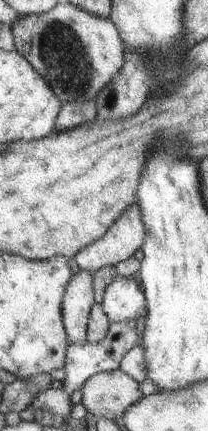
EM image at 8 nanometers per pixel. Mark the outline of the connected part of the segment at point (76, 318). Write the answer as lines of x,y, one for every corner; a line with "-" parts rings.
82,270
72,275
63,293
63,323
70,343
83,343
87,340
87,321
95,304
93,272

